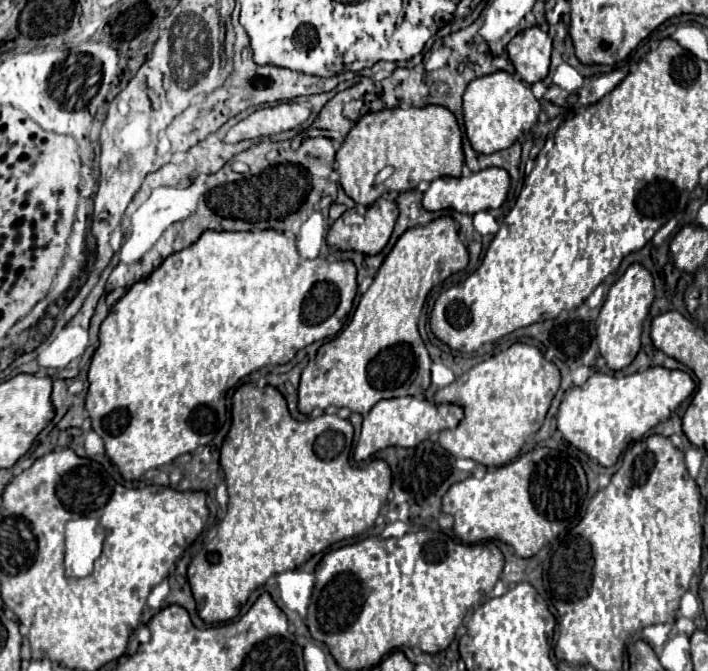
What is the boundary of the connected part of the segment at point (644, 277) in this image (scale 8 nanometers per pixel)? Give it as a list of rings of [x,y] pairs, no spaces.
[[[631,264],[625,274],[611,286],[599,318],[597,318],[597,342],[601,350],[601,356],[605,358],[607,366],[611,370],[621,370],[633,362],[641,348],[641,330],[643,330],[643,320],[649,314],[649,306],[655,298],[653,292],[653,276],[647,268],[641,264]]]

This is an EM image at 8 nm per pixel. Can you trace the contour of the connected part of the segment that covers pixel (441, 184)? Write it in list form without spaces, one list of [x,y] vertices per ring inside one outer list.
[[[485,168],[481,172],[473,172],[471,176],[461,176],[461,178],[437,178],[429,184],[425,196],[423,196],[423,206],[425,210],[457,210],[463,214],[477,214],[481,210],[491,210],[499,208],[509,190],[509,174],[503,168]]]

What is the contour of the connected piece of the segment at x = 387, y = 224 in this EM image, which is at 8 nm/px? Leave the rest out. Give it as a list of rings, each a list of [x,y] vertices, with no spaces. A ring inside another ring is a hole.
[[[387,198],[375,200],[371,206],[363,208],[361,212],[357,208],[347,210],[329,228],[327,244],[337,246],[341,250],[357,250],[357,252],[363,252],[363,254],[379,254],[389,241],[395,220],[397,220],[397,214],[399,214],[397,204],[387,200]]]

